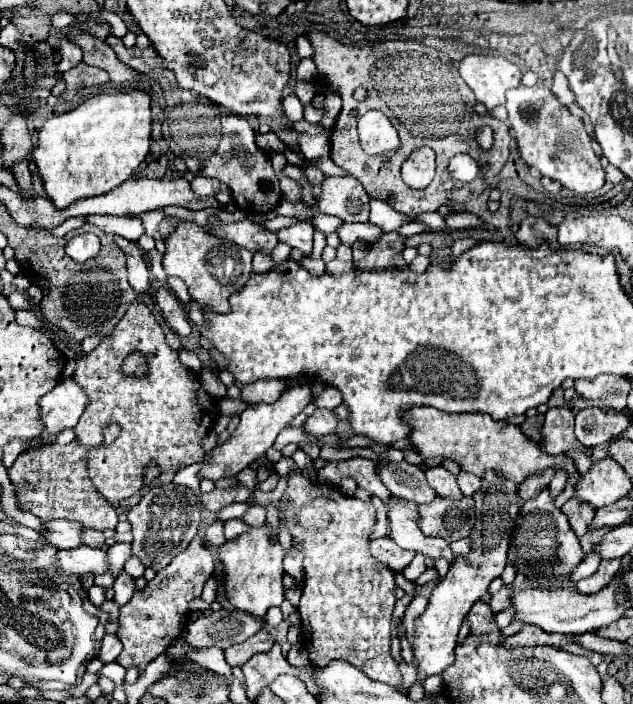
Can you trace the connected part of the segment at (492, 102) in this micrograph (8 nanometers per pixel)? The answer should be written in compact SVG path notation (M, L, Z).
M470 54L458 64L460 76L472 88L478 102L482 102L488 112L506 102L506 92L516 88L522 80L522 72L516 64L502 56Z

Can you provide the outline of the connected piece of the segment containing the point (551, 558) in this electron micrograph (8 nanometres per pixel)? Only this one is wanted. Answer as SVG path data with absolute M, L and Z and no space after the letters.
M544 490L538 498L528 500L516 518L516 526L510 538L510 546L508 546L508 562L514 564L516 570L522 564L526 570L518 570L518 572L534 580L534 578L544 578L544 576L546 578L570 576L572 570L582 560L584 560L584 554L580 548L580 542L576 534L572 532L566 514L558 510L554 502L550 500L548 490Z

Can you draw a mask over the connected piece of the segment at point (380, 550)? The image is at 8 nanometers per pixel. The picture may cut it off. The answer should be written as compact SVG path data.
M378 538L372 542L372 554L376 560L380 560L384 566L388 566L390 570L402 574L404 568L412 562L412 558L416 554L412 554L410 550L402 550L400 546L396 546L390 538Z

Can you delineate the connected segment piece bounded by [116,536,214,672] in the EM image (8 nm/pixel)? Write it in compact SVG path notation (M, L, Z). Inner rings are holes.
M194 538L190 546L180 552L164 570L156 574L152 582L146 584L144 590L136 592L128 604L120 608L118 616L118 640L122 642L122 654L118 656L118 664L124 668L138 666L144 672L144 666L156 658L156 654L166 652L168 646L176 638L182 636L184 624L188 618L188 604L202 594L204 584L214 574L214 554L202 538Z

